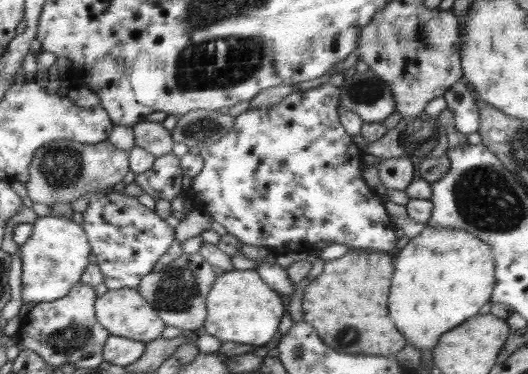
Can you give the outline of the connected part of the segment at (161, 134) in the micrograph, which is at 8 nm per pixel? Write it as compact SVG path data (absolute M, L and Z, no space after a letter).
M143 121L132 129L135 131L136 145L144 148L153 156L163 156L173 148L173 138L160 122Z

